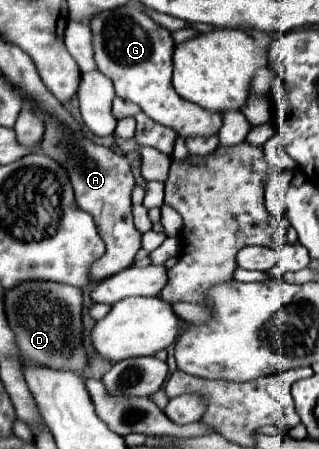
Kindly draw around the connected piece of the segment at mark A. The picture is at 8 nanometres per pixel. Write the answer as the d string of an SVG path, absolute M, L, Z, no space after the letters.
M46 121L46 133L42 139L42 153L50 155L52 159L58 159L58 163L66 165L70 173L70 181L74 187L76 203L94 215L96 227L100 237L106 243L106 253L102 259L94 263L92 269L92 281L106 279L134 263L134 257L140 249L140 233L134 229L132 223L132 189L136 187L134 175L130 171L132 155L120 157L112 153L110 149L96 145L90 137L70 137L70 133L58 133L50 121Z

